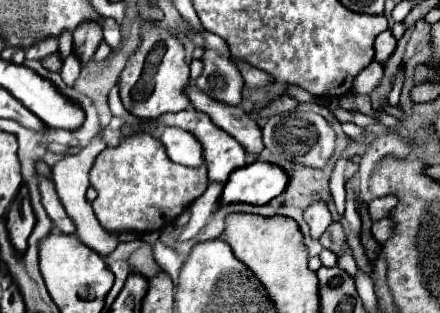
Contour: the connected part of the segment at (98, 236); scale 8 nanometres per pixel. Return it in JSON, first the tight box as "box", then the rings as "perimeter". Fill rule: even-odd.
{"box":[51,134,119,256],"perimeter":[[[99,134],[99,136],[95,136],[79,154],[65,156],[65,158],[61,158],[55,166],[51,166],[51,176],[53,176],[53,182],[55,182],[55,186],[57,186],[57,194],[59,194],[61,202],[63,202],[63,206],[65,206],[67,214],[71,216],[71,220],[73,220],[75,226],[77,226],[77,236],[81,238],[81,242],[85,242],[89,248],[93,248],[93,250],[99,252],[101,256],[107,256],[111,250],[115,250],[115,246],[117,246],[119,242],[117,242],[117,236],[111,234],[111,232],[107,232],[107,230],[99,224],[99,220],[95,218],[91,204],[85,200],[85,190],[89,188],[89,170],[91,170],[95,158],[97,158],[105,148],[107,148],[107,142],[105,142],[103,136]]]}

